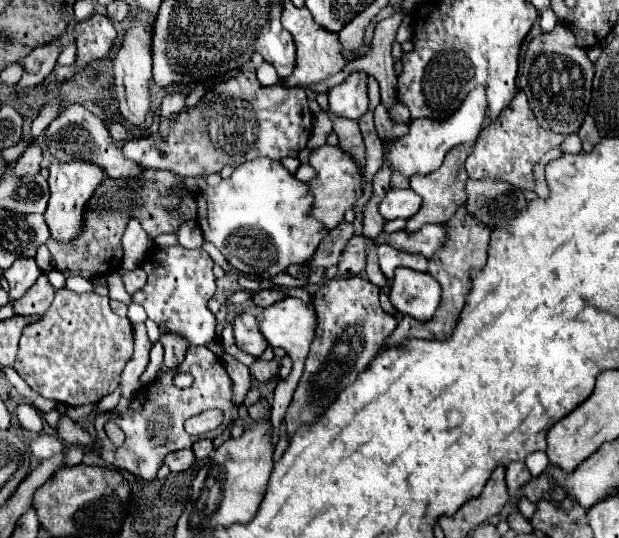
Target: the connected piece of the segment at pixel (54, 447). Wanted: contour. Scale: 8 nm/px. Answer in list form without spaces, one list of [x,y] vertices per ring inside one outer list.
[[[41,433],[35,441],[31,441],[31,453],[35,457],[39,457],[39,459],[49,459],[49,457],[53,457],[57,453],[63,453],[63,449],[65,449],[63,441],[59,437],[55,437],[55,435]]]

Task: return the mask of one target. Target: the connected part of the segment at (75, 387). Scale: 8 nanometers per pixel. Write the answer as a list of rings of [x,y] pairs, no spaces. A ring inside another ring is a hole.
[[[63,287],[55,291],[53,305],[45,311],[45,315],[23,329],[13,367],[27,385],[45,399],[77,407],[97,403],[105,395],[113,393],[119,387],[119,375],[129,357],[133,357],[133,327],[129,319],[121,319],[111,311],[109,297],[97,293],[75,293]]]

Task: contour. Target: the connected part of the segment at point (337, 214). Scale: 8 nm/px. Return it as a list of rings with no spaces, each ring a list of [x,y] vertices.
[[[323,145],[315,151],[311,151],[309,165],[317,171],[317,177],[307,183],[313,193],[311,217],[315,217],[325,229],[331,231],[343,221],[345,211],[351,209],[355,205],[355,201],[363,195],[361,173],[359,173],[355,161],[345,151],[341,151],[339,147],[329,147],[329,145]]]

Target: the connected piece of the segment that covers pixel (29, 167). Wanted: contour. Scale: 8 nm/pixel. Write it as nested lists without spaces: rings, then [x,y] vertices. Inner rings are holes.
[[[33,143],[21,157],[19,161],[11,167],[15,177],[25,177],[25,175],[35,175],[39,173],[39,163],[41,163],[41,147]]]

